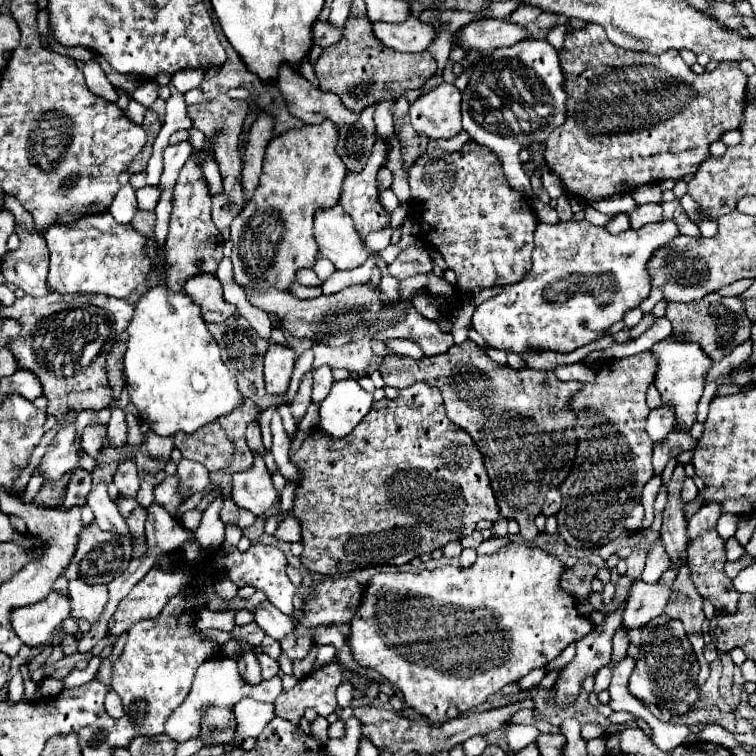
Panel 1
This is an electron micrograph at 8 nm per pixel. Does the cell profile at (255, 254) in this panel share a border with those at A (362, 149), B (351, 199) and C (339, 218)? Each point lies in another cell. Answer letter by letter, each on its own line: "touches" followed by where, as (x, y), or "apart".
A: touches (336, 150)
B: touches (340, 186)
C: touches (313, 227)

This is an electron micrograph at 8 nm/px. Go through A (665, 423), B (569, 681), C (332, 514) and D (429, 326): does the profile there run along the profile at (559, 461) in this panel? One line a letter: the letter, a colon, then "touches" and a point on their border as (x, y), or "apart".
A: apart
B: apart
C: touches (467, 432)
D: touches (440, 353)

